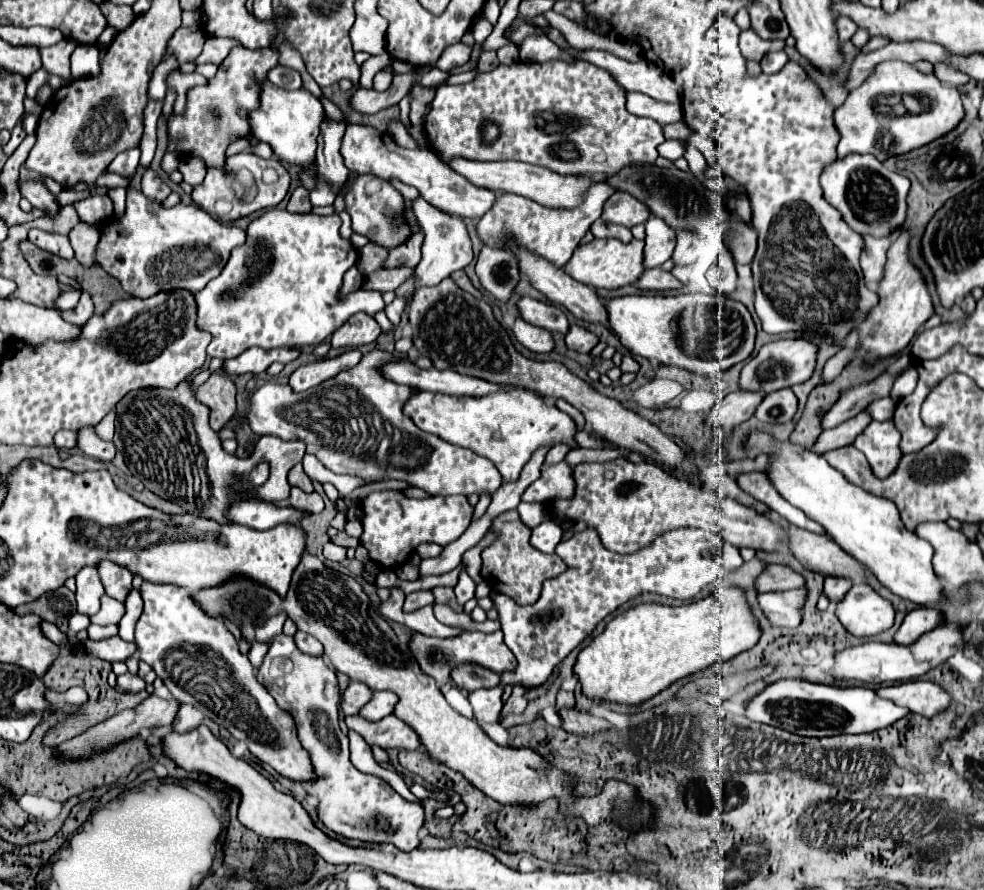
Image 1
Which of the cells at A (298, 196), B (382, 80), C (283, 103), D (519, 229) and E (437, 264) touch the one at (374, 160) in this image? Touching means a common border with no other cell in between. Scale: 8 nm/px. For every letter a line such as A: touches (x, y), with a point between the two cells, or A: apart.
A: apart
B: apart
C: apart
D: touches (489, 208)
E: touches (438, 209)

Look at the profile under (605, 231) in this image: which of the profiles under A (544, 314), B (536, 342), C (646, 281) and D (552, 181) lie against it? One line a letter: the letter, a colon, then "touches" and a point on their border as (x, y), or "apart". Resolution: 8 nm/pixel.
A: apart
B: apart
C: apart
D: apart

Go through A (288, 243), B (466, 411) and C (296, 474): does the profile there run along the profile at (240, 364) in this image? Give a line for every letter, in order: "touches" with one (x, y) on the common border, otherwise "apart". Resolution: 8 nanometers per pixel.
A: touches (263, 349)
B: apart
C: apart

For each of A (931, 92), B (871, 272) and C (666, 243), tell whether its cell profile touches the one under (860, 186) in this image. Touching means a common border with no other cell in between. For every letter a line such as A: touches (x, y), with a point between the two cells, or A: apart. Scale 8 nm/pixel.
A: touches (862, 154)
B: touches (875, 236)
C: apart

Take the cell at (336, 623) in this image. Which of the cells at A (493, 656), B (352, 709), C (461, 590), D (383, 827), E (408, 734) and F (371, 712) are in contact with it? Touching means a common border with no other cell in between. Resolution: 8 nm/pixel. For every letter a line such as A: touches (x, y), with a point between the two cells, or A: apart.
A: touches (421, 668)
B: touches (363, 683)
C: apart
D: touches (267, 618)
E: touches (410, 726)
F: touches (393, 693)

